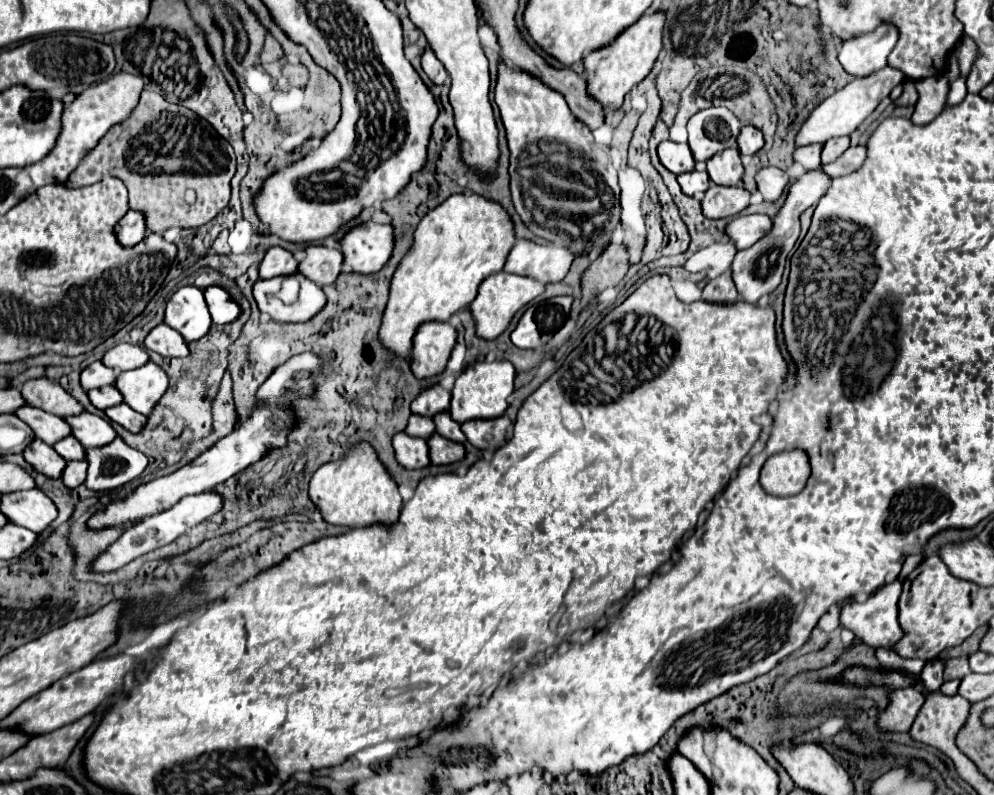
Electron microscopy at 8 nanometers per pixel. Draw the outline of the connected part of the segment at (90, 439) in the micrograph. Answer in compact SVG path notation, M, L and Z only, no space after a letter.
M90 412L72 416L68 422L72 426L72 436L76 436L84 448L102 448L102 444L110 444L118 436L108 420Z

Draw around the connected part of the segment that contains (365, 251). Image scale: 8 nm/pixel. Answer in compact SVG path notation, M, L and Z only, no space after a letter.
M366 222L352 228L342 238L344 266L358 274L380 272L394 252L394 228L390 224Z

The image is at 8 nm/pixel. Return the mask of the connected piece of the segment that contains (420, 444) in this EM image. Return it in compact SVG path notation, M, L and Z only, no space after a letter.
M398 432L394 436L394 448L396 448L396 458L404 468L424 468L430 464L428 458L428 444L426 440L408 436L406 432Z

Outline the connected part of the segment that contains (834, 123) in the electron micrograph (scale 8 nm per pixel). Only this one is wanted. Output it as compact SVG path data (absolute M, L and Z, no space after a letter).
M886 66L880 72L872 72L872 76L862 76L862 78L854 78L850 84L846 84L842 90L834 92L832 96L828 96L812 114L810 118L804 122L802 130L796 136L796 146L804 146L804 144L812 144L812 142L826 142L834 136L850 136L874 110L876 106L890 96L892 88L898 86L904 80L904 72Z

